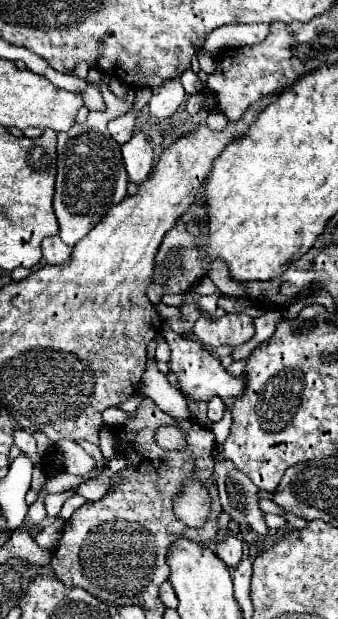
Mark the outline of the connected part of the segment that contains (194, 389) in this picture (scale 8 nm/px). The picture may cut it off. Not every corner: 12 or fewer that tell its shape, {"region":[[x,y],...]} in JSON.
{"region":[[165,323],[169,367],[195,401],[243,395],[245,375],[231,375],[203,345]]}

